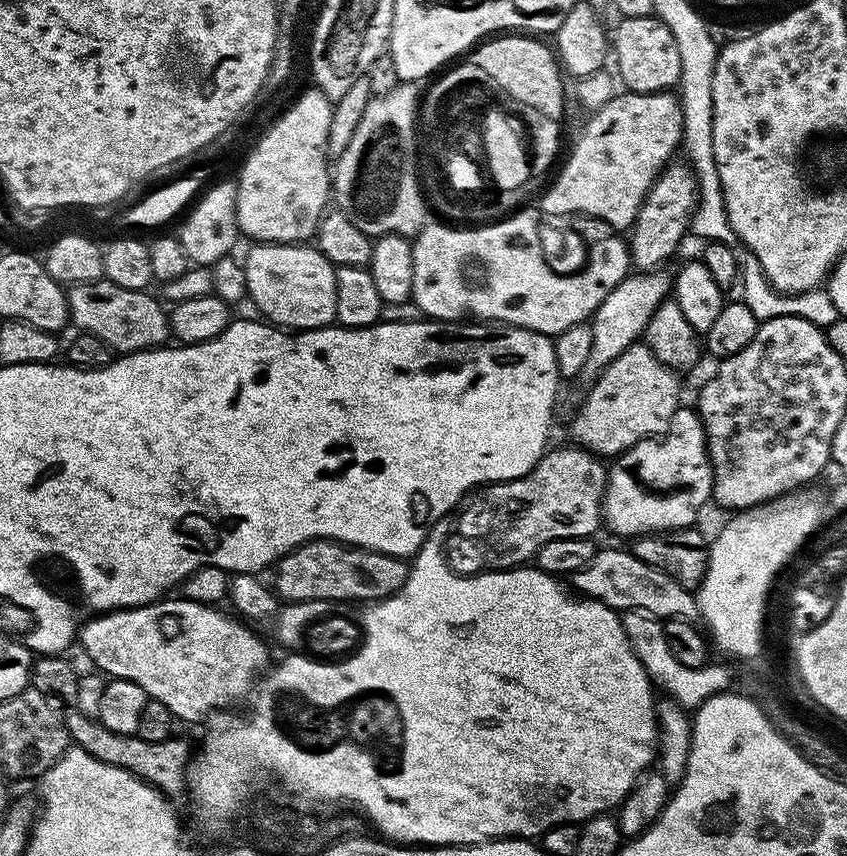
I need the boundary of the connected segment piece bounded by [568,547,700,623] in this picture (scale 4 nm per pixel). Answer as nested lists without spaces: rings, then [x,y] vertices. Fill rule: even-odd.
[[[603,547],[586,567],[570,576],[568,582],[579,595],[599,600],[600,604],[615,612],[646,611],[659,620],[681,619],[688,623],[695,623],[700,618],[693,591],[674,582],[652,564],[642,562],[627,549]]]

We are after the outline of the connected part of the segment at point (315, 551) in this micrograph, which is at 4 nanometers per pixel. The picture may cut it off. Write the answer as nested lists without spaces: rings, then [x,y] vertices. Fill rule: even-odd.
[[[311,540],[299,544],[290,554],[292,560],[293,601],[328,599],[353,602],[375,602],[393,596],[406,582],[410,571],[409,561],[381,552],[354,550],[350,544],[338,544],[334,540]]]

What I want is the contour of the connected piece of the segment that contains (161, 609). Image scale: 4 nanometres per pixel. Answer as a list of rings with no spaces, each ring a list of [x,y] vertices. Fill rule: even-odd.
[[[183,596],[168,599],[172,598],[164,598],[144,607],[99,613],[81,625],[78,642],[94,662],[93,667],[103,675],[141,686],[149,699],[164,704],[177,721],[198,722],[210,712],[228,708],[238,703],[244,695],[244,699],[249,695],[257,679],[256,671],[268,660],[268,648],[247,628],[249,625],[243,619],[235,615],[227,616],[219,612],[219,607],[194,602]]]

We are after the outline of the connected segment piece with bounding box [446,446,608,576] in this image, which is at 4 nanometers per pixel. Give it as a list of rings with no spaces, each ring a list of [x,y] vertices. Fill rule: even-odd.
[[[567,446],[568,448],[556,448],[545,451],[541,460],[533,463],[530,471],[524,476],[518,477],[516,480],[507,482],[497,482],[489,484],[483,489],[484,492],[480,496],[481,504],[473,510],[469,516],[464,516],[452,528],[452,533],[448,536],[448,557],[446,563],[453,572],[460,576],[477,576],[480,572],[486,572],[492,569],[511,570],[525,563],[524,558],[535,557],[536,551],[542,546],[546,546],[546,542],[550,542],[554,538],[574,538],[575,536],[592,536],[596,527],[601,527],[602,513],[604,510],[604,487],[608,485],[608,468],[605,461],[597,456],[595,452],[589,452],[587,448],[579,446]]]

